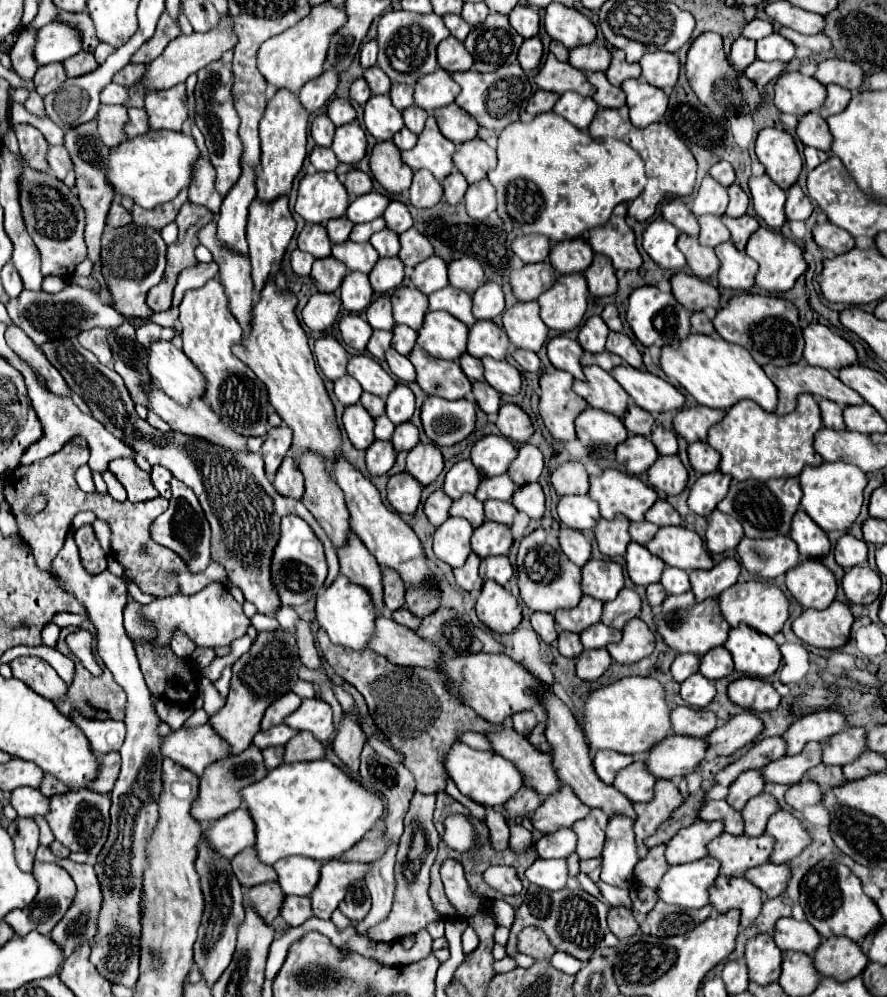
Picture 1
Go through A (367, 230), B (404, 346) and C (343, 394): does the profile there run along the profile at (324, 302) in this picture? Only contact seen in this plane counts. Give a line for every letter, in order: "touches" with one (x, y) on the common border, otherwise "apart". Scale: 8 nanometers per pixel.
A: apart
B: apart
C: apart

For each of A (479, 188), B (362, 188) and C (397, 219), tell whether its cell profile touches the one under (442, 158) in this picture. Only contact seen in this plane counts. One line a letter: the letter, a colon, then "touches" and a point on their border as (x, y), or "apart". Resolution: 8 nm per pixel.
A: apart
B: apart
C: apart

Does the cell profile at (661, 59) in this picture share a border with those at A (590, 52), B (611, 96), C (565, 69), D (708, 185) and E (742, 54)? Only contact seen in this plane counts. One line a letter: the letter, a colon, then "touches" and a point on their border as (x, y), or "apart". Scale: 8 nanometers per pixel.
A: apart
B: apart
C: apart
D: apart
E: apart

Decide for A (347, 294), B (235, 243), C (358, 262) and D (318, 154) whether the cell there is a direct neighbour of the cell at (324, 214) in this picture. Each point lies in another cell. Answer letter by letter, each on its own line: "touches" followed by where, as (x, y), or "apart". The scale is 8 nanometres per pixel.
A: apart
B: apart
C: apart
D: touches (325, 171)

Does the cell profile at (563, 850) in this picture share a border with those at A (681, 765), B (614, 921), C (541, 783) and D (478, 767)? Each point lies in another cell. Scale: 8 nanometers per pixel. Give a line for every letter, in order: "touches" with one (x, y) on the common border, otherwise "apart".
A: apart
B: apart
C: apart
D: apart

